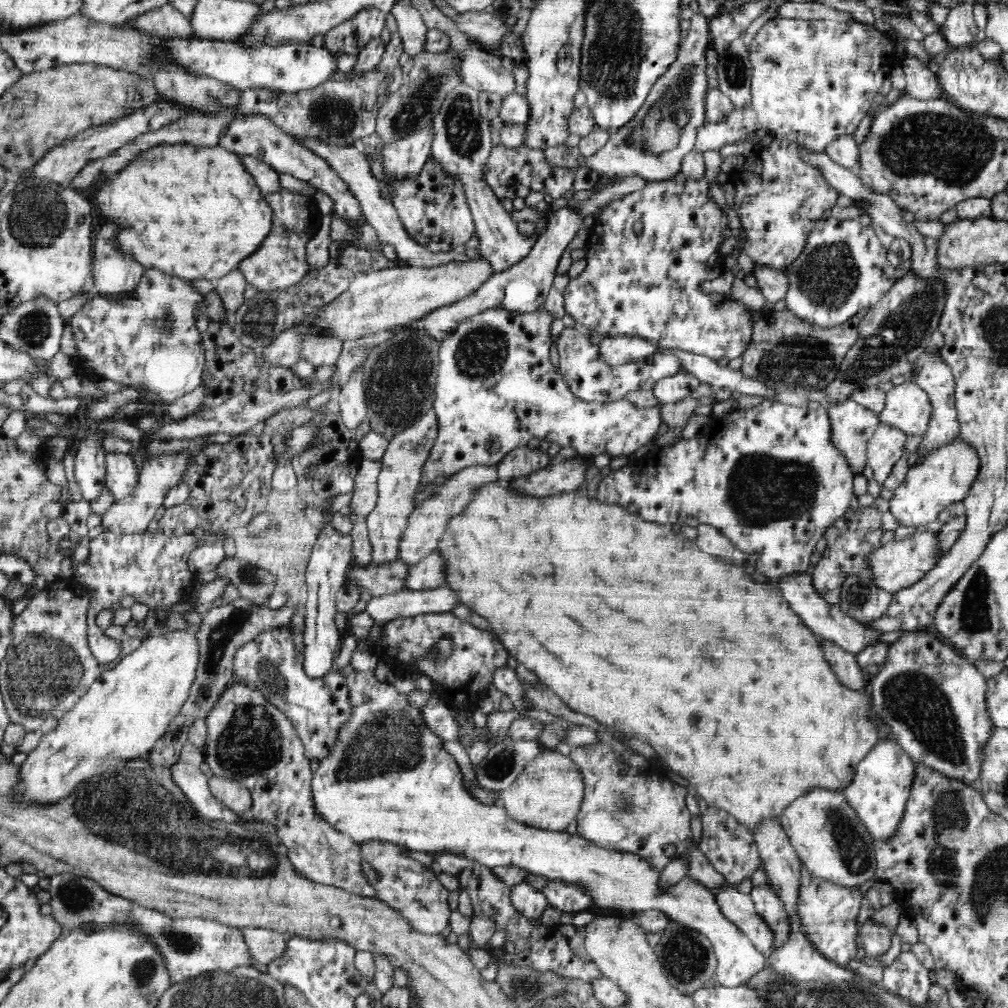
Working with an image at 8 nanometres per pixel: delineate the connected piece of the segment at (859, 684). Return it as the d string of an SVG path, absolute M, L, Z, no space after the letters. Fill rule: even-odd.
M821 640L819 644L822 646L824 654L826 654L826 660L834 668L834 672L840 676L842 684L852 689L867 687L867 681L862 673L862 668L857 662L856 655L843 650L840 646L828 640Z

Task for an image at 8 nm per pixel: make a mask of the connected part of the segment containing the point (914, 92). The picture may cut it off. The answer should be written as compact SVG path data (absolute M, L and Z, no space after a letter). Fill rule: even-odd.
M907 54L901 67L905 72L907 82L904 95L918 99L944 96L939 87L937 73L932 72L928 64L916 58L914 54Z

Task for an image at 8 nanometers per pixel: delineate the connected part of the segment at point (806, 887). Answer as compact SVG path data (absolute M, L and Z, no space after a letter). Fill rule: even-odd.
M802 866L802 882L800 882L800 897L798 915L802 917L802 929L810 942L824 957L848 966L848 962L856 959L855 936L858 932L857 917L862 895L859 888L844 888L836 886L827 880L815 879Z

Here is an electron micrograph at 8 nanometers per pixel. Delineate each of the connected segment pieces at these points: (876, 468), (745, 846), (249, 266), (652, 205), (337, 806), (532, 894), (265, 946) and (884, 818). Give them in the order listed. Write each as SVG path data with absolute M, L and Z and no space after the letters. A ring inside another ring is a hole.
M880 422L867 444L867 464L873 470L873 476L878 484L882 484L890 476L892 467L901 459L906 449L907 434L901 428Z
M709 806L701 815L701 820L701 841L698 845L710 863L728 879L728 883L736 886L743 880L752 878L758 868L762 869L753 832L740 824L729 812Z
M284 187L280 188L278 192L266 195L265 198L275 213L273 231L252 256L242 260L238 271L242 274L244 281L250 286L254 286L257 292L286 291L288 288L302 283L302 280L305 280L312 270L306 259L305 246L316 234L321 214L314 198L292 192Z
M681 171L674 174L668 180L660 180L647 182L643 190L632 191L625 194L620 199L613 200L599 214L594 224L584 234L584 239L581 245L585 250L586 268L580 276L572 278L568 282L568 286L564 288L565 312L570 318L575 320L576 324L583 326L587 332L598 332L606 337L624 336L639 336L648 342L657 345L657 348L674 348L682 349L686 352L693 352L704 356L709 356L717 361L721 358L736 359L739 358L746 348L747 342L751 339L752 325L754 321L750 311L746 307L735 304L727 295L718 292L704 294L700 292L700 284L706 280L717 280L725 274L724 266L722 265L720 244L724 242L724 232L728 230L728 214L722 210L722 206L714 200L714 196L710 193L708 180L698 178L694 180L685 176ZM640 222L643 225L642 232L638 234L634 230L634 224Z
M366 670L366 672L355 672L352 674L346 674L346 687L348 688L348 697L350 697L349 703L351 706L348 720L337 730L333 743L331 744L330 750L324 760L320 761L319 768L314 772L314 778L312 782L312 791L314 791L314 801L316 801L318 811L325 816L326 821L330 822L335 829L346 833L350 838L357 843L361 843L363 840L387 840L394 844L401 844L402 847L406 847L408 850L427 852L432 855L438 852L449 852L458 856L463 856L468 860L473 860L483 864L484 866L493 869L497 866L503 867L518 867L526 870L528 873L537 874L538 876L546 876L549 880L565 880L568 883L582 883L589 889L589 893L595 899L594 908L612 908L620 910L622 917L629 918L634 911L642 909L655 908L668 913L671 921L682 923L695 931L704 933L712 946L714 947L715 955L717 956L717 967L714 974L713 983L723 987L734 988L742 985L746 985L748 980L751 980L754 976L764 968L767 962L767 955L760 952L754 945L753 942L746 936L745 932L738 927L737 924L730 921L722 909L718 906L717 894L702 886L700 883L685 876L678 884L666 888L667 892L662 894L658 893L657 882L659 877L659 871L652 868L643 858L640 858L637 854L631 853L629 850L618 850L611 851L610 849L599 847L594 843L586 840L584 837L576 834L570 834L566 831L547 831L539 828L532 828L524 823L520 823L514 820L503 807L496 806L494 803L484 803L484 801L474 797L470 793L469 786L464 779L460 766L456 762L456 758L444 750L444 741L441 739L437 732L434 731L432 726L428 725L426 719L424 719L423 709L416 708L410 704L408 700L408 694L402 694L396 690L396 686L387 681L380 682L376 678L374 670Z
M524 881L511 887L511 902L519 914L528 920L539 920L549 907L543 892Z
M242 928L245 941L258 963L270 964L288 954L289 935L266 928Z
M882 740L856 768L856 776L844 794L875 840L892 840L896 836L906 812L914 771L915 765L910 756L892 740Z

